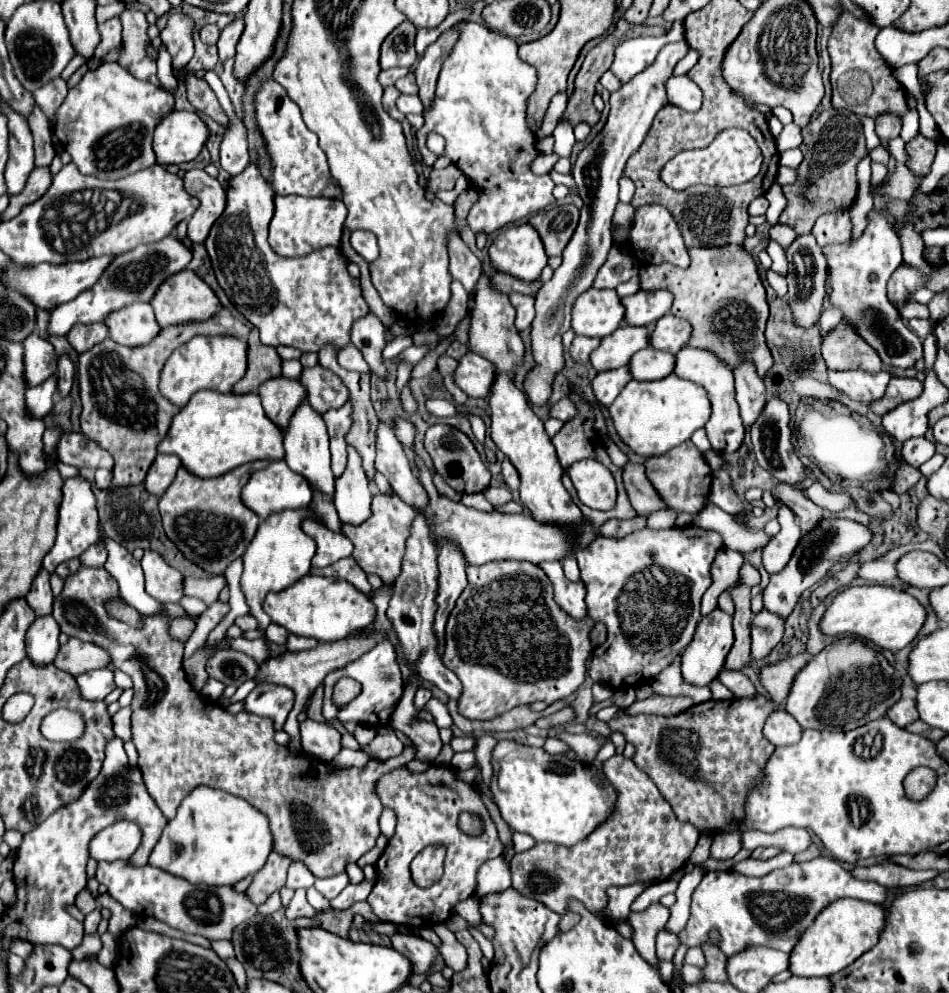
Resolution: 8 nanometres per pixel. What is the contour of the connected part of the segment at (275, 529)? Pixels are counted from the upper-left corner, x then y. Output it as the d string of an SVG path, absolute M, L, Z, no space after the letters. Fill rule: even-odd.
M308 507L270 515L266 521L260 523L256 537L252 539L252 543L248 545L248 549L242 557L244 559L244 573L240 579L242 593L250 607L250 615L254 615L258 619L262 631L264 631L264 627L268 627L272 623L272 619L268 615L264 615L264 611L262 611L266 595L288 589L292 583L296 583L300 577L304 577L310 569L310 559L314 557L316 543L312 537L308 537L300 529L302 519L308 515L314 517L314 513Z

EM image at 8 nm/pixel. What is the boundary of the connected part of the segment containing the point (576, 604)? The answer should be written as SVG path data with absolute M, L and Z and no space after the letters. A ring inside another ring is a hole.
M548 561L548 563L540 563L540 567L546 571L546 575L552 579L554 583L554 601L568 613L572 615L576 621L584 619L588 615L588 605L584 603L586 599L586 591L584 591L584 583L572 583L564 577L562 571L562 563L560 561Z

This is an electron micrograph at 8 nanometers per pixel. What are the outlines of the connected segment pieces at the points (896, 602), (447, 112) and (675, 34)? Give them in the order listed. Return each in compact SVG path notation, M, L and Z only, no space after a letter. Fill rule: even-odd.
M862 585L848 587L838 593L828 605L824 617L820 619L820 631L828 637L858 637L864 641L872 641L880 649L888 649L892 653L910 645L910 641L918 635L922 623L926 619L924 607L906 591L886 585Z
M474 21L462 23L462 35L454 45L454 51L442 65L432 107L428 107L428 111L424 113L424 125L422 129L416 131L416 139L418 149L422 153L422 161L426 165L432 165L436 161L436 155L426 147L428 133L432 131L440 133L446 139L446 157L468 177L470 185L478 193L478 201L474 203L468 215L468 225L474 233L478 231L492 233L508 223L520 221L530 213L546 209L556 201L552 195L554 181L550 173L536 175L530 169L532 161L538 157L536 135L526 121L528 97L532 95L534 89L536 89L536 69L518 57L518 45L512 37L486 29L484 25Z
M674 23L664 37L636 37L620 43L614 53L614 63L610 71L622 81L630 81L636 73L644 71L658 55L660 47L670 41L684 39L682 23Z

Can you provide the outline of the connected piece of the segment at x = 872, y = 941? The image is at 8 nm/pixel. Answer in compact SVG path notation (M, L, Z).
M840 899L830 903L824 911L820 911L808 931L804 931L804 937L796 943L796 949L792 949L788 967L790 973L796 977L818 977L820 973L828 973L826 977L830 977L842 971L878 943L878 933L884 927L884 917L886 911L880 905L866 901Z

